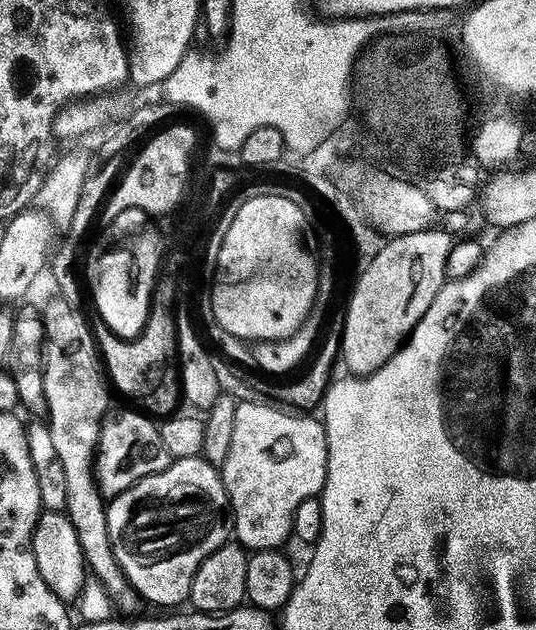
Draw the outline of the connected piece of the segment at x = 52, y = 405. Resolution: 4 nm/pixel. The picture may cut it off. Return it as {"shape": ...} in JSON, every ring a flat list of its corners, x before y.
{"shape":[[60,295,53,296,41,309,44,332,43,399,47,424,57,457,64,466,66,483,65,514,77,529,84,562,109,596,117,598,130,592,108,535,105,497,95,483,94,456,102,421,106,418,109,392,90,324]]}

